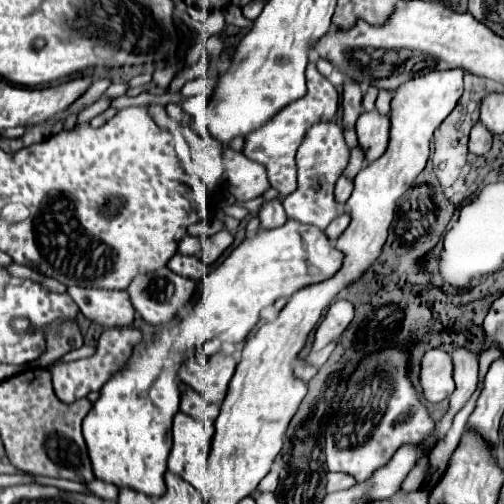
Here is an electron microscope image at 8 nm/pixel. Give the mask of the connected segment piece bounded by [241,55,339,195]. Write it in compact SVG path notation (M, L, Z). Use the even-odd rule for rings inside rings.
M311 55L307 71L305 71L305 77L307 77L305 97L289 103L289 107L281 109L275 117L271 117L271 121L261 125L261 129L255 129L253 133L245 135L245 145L243 145L241 153L247 159L261 163L267 169L271 187L275 187L281 195L289 195L289 193L293 193L293 189L297 189L297 183L295 183L295 153L297 153L297 147L303 141L305 131L321 119L333 119L335 113L337 113L339 95L337 95L335 87L317 71L315 63L317 63L317 55Z

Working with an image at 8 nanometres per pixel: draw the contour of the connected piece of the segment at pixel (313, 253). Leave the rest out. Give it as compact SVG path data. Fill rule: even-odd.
M289 219L283 227L265 231L259 229L253 239L245 239L239 247L231 251L231 255L215 269L209 271L207 279L201 283L197 293L197 303L185 319L181 319L175 327L163 327L163 331L155 333L151 341L145 341L137 347L135 355L127 363L127 367L107 381L107 385L101 389L99 401L93 405L93 409L83 419L83 437L87 443L89 459L93 465L95 479L101 479L105 483L113 483L119 489L135 489L143 495L161 497L165 493L165 471L167 471L167 455L171 451L171 421L173 415L179 411L179 389L177 389L177 367L191 355L197 353L197 349L205 347L207 355L213 355L221 351L223 343L241 343L249 335L249 331L257 325L259 313L263 307L273 305L279 297L291 297L297 293L297 289L303 289L305 285L321 283L329 277L333 277L341 265L343 265L343 253L335 249L335 245L329 241L325 231L303 225L299 221Z

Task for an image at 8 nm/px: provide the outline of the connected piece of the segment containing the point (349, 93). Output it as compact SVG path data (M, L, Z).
M349 83L343 89L343 129L349 129L357 123L359 115L361 115L361 89L357 83Z

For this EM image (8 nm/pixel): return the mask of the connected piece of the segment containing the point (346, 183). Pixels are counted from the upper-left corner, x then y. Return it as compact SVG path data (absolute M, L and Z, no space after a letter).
M341 177L339 181L337 181L337 185L335 185L335 197L337 197L337 201L341 201L341 205L345 205L347 203L347 199L351 197L351 191L353 191L353 183L349 181L349 179L345 179L345 177Z

